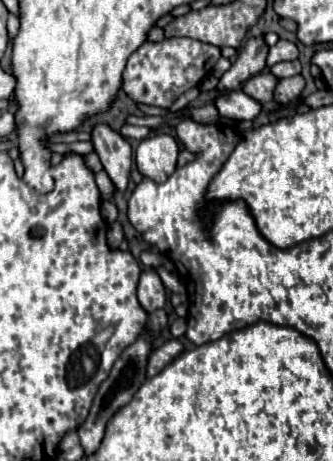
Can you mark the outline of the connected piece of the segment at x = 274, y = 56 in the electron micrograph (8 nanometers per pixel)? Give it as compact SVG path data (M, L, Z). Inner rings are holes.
M279 40L275 46L269 48L269 56L267 56L267 68L271 68L277 62L283 60L297 60L299 58L299 50L293 42L289 40Z

